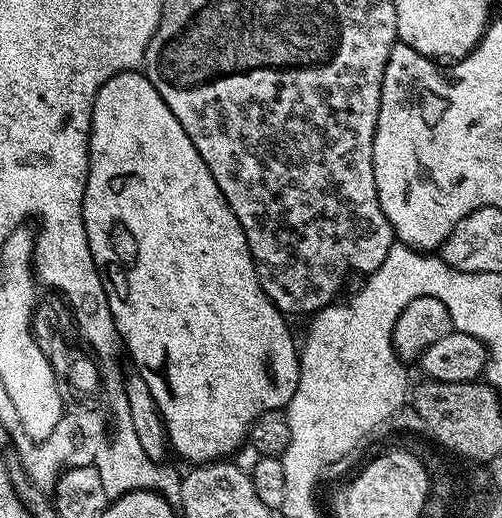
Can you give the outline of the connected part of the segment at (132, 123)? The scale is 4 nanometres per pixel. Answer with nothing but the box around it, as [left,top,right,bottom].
[83,70,299,465]

